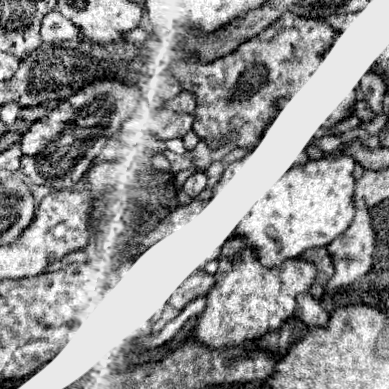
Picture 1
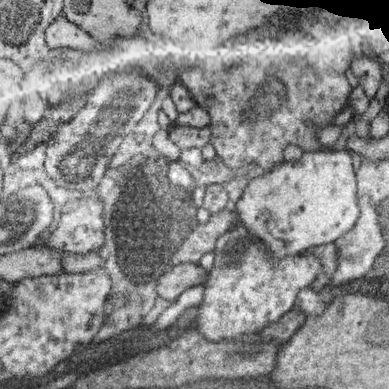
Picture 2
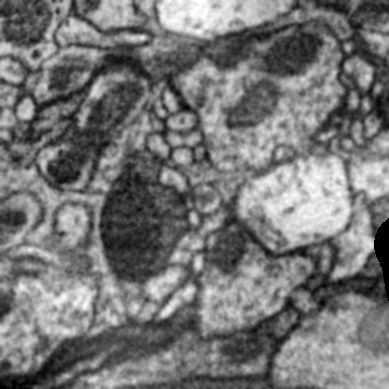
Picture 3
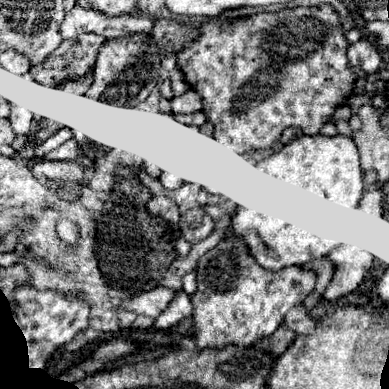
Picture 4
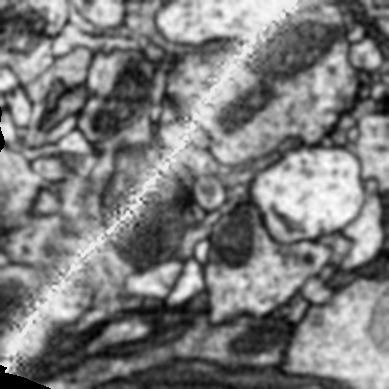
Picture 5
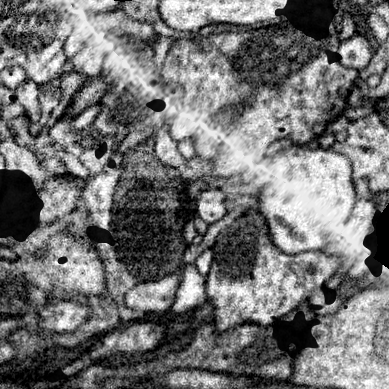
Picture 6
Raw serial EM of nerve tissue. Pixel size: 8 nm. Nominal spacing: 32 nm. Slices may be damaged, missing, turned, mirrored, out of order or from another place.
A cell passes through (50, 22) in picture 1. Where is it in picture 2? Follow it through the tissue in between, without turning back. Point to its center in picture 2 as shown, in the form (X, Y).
(60, 34)

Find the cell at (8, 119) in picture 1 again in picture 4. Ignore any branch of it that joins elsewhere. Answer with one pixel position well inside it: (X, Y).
(21, 118)

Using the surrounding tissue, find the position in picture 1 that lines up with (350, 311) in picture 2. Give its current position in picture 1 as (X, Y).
(357, 320)

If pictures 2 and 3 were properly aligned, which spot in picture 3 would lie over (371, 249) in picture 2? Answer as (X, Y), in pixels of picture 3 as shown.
(362, 250)

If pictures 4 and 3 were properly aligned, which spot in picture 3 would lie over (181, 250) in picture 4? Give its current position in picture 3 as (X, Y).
(191, 223)

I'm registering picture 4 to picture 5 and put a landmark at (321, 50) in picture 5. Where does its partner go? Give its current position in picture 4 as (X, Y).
(321, 44)

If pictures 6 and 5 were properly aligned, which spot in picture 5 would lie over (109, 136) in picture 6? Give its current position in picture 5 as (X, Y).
(97, 138)

